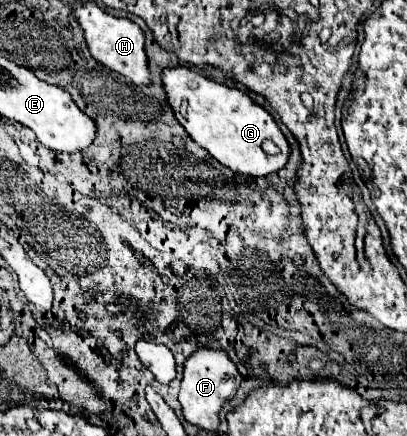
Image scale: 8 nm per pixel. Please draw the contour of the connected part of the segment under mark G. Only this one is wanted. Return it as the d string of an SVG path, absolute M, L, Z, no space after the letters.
M183 66L163 70L163 86L171 108L187 134L233 172L257 178L279 172L289 162L291 146L287 138L275 124L273 116L253 102L247 92L207 80Z

